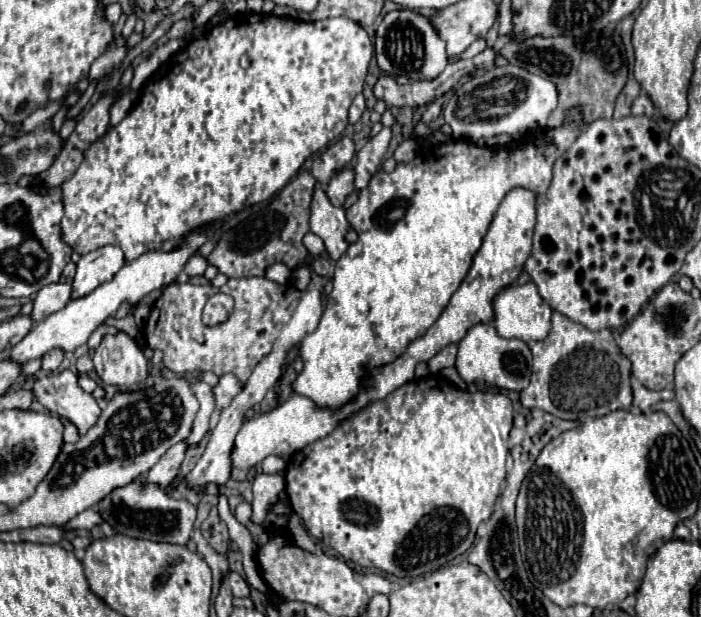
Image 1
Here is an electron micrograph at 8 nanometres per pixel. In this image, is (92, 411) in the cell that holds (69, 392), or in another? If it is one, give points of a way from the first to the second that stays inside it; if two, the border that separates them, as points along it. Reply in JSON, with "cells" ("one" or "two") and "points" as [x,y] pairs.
{"cells":"one","points":[[83,400]]}

